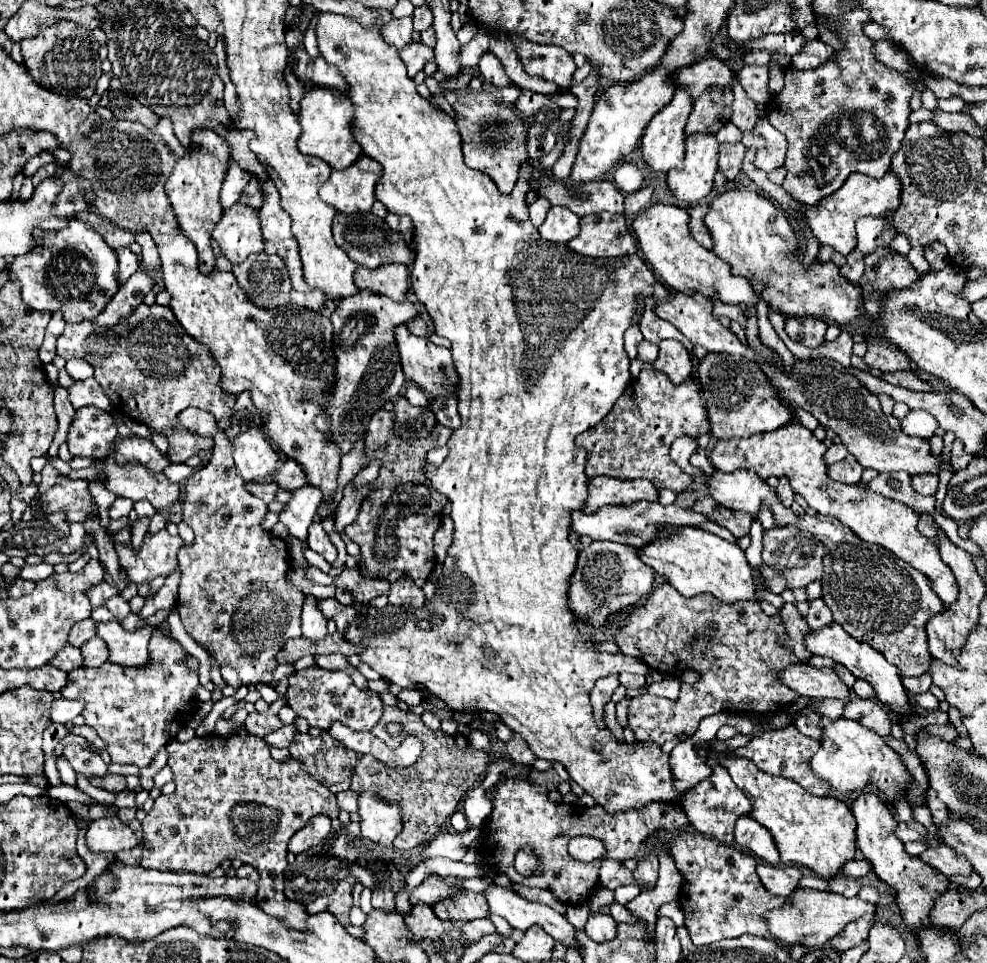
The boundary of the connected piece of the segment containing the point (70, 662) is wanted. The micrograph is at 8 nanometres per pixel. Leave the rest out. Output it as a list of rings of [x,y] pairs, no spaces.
[[[70,643],[64,645],[64,649],[60,649],[52,659],[50,663],[62,671],[72,671],[74,667],[82,665],[82,657],[80,657],[80,649],[72,647]]]

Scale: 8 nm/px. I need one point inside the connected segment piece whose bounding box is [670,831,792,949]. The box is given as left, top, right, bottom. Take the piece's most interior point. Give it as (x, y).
(722, 898)

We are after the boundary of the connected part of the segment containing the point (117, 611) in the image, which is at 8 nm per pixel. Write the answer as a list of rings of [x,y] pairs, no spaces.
[[[120,595],[108,599],[108,601],[106,601],[106,607],[108,607],[108,611],[110,611],[116,619],[126,619],[126,617],[130,615],[130,605],[128,605],[128,601],[124,601]]]

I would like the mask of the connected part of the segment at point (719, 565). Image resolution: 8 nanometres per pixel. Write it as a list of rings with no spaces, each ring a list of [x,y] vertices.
[[[664,525],[664,531],[668,533],[666,539],[654,539],[638,547],[636,553],[646,565],[662,575],[666,583],[676,587],[676,591],[686,597],[694,597],[698,593],[714,593],[724,603],[756,599],[752,567],[736,543],[728,543],[718,535],[694,527]]]

